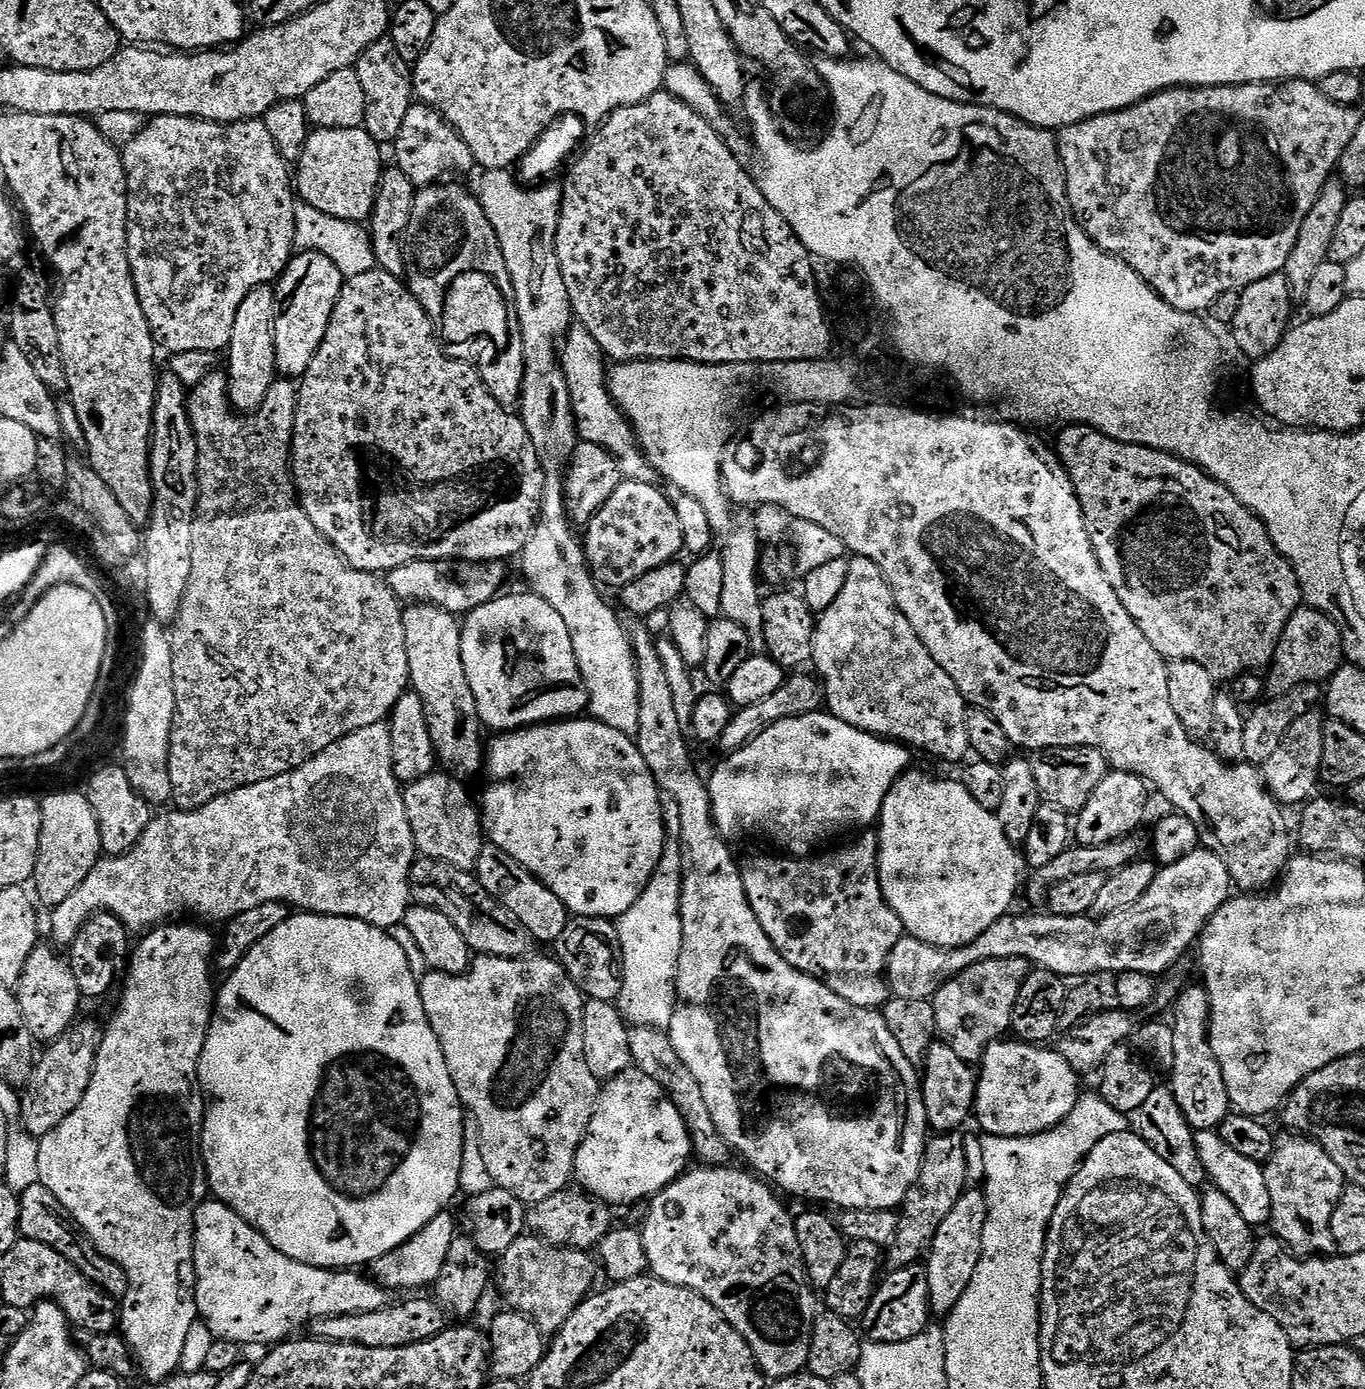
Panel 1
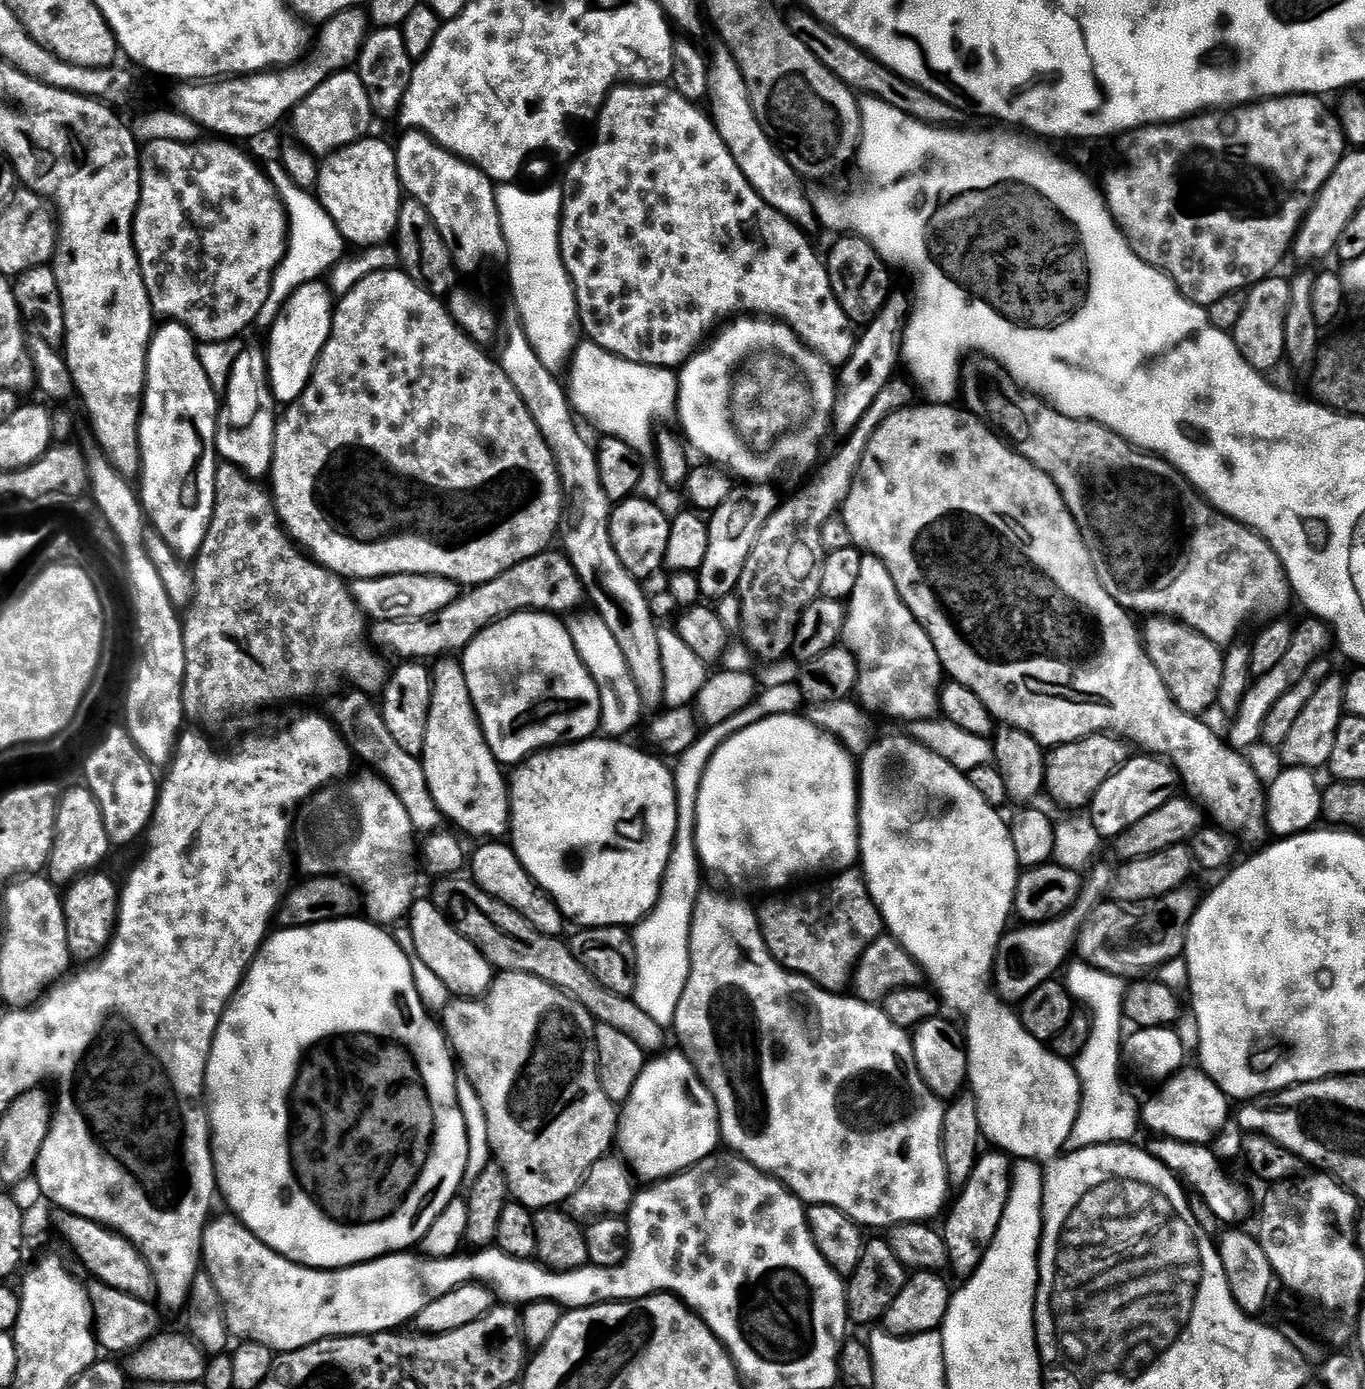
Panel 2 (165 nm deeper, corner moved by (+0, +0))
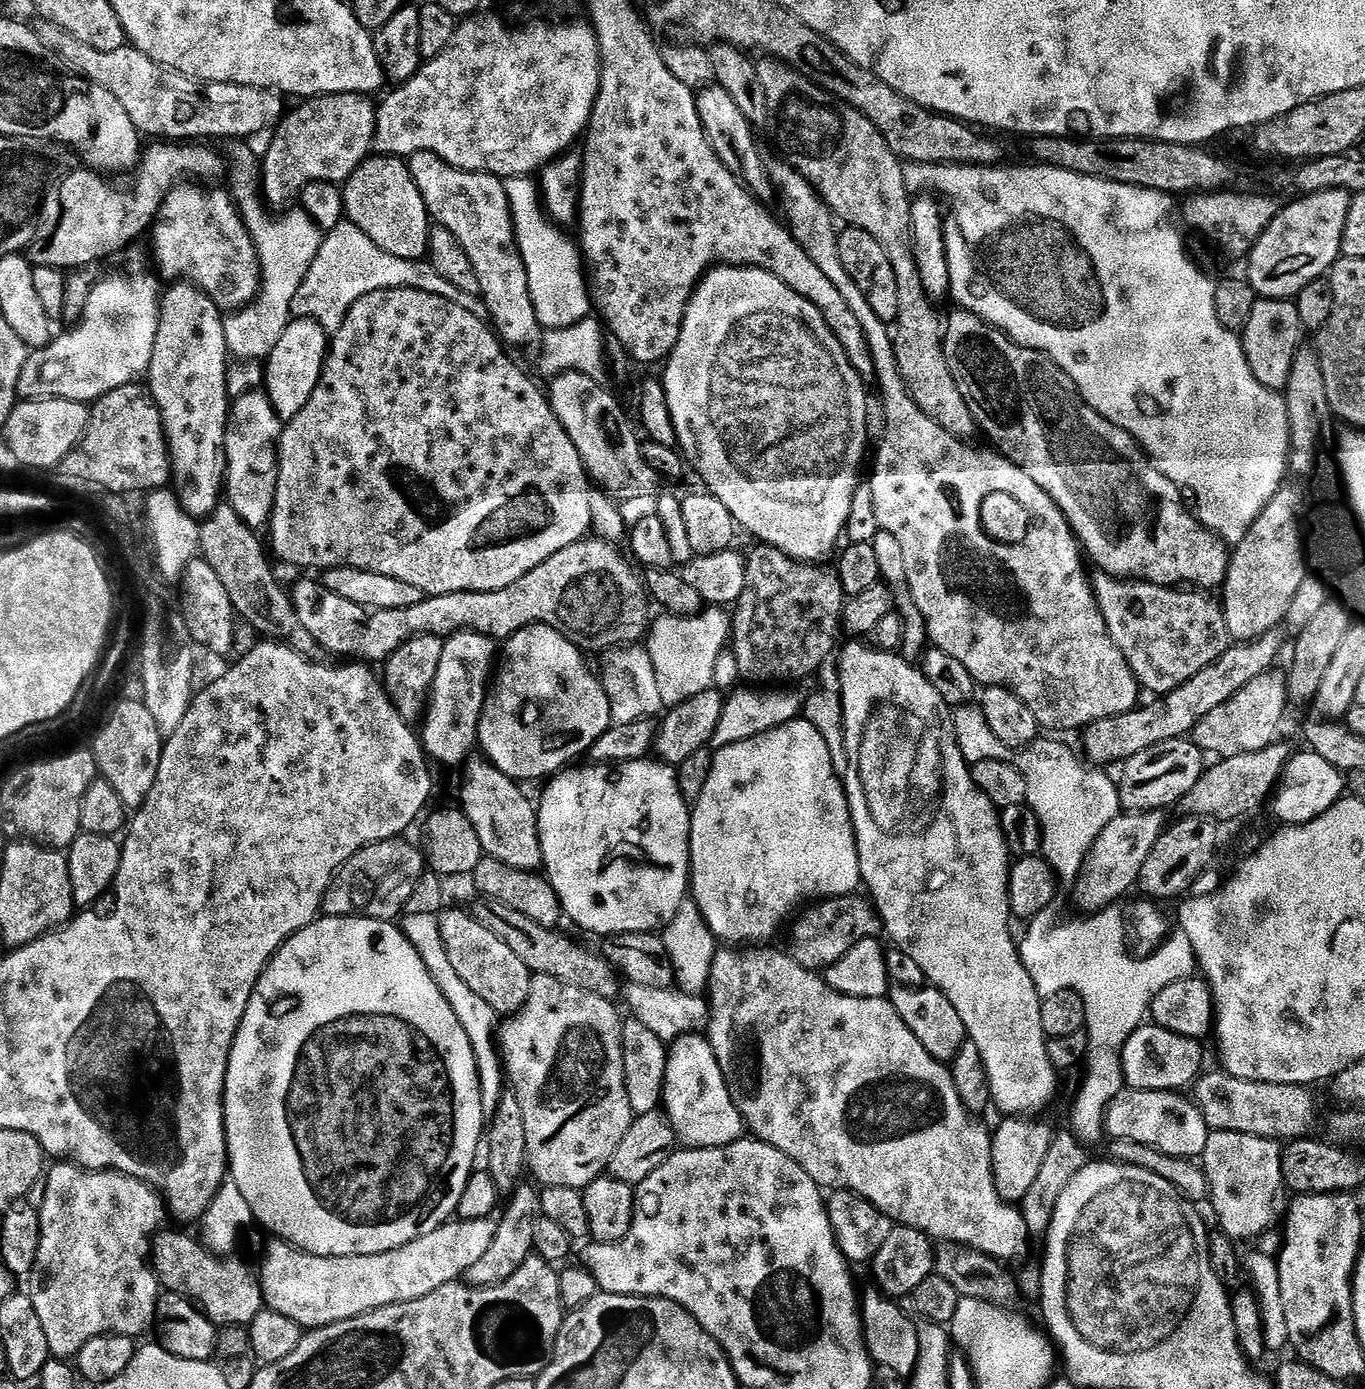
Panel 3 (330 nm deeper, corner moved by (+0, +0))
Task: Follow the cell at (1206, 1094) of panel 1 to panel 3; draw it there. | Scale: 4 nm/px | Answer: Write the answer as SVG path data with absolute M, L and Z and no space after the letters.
M1129 1091L1123 1098L1116 1100L1107 1111L1106 1132L1112 1140L1133 1140L1139 1144L1148 1144L1167 1156L1185 1158L1203 1157L1207 1138L1210 1133L1206 1118L1195 1099L1184 1097L1183 1091L1140 1092Z

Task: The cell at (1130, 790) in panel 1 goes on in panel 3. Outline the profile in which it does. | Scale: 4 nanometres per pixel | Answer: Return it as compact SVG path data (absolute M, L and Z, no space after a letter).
M1191 739L1158 742L1158 746L1150 746L1150 750L1142 750L1142 754L1134 754L1134 758L1124 761L1124 773L1118 776L1121 809L1124 812L1158 812L1167 809L1167 804L1179 805L1181 798L1190 794L1194 782L1202 778L1205 767L1205 753Z

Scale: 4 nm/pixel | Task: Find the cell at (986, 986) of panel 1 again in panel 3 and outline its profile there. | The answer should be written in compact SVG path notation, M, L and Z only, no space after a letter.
M1163 811L1124 812L1113 818L1102 834L1098 834L1094 846L1088 851L1086 862L1080 868L1080 875L1074 881L1076 904L1081 913L1098 913L1120 902L1131 888L1137 887L1142 862L1150 858L1150 850L1154 850L1160 833L1165 831L1164 815Z

